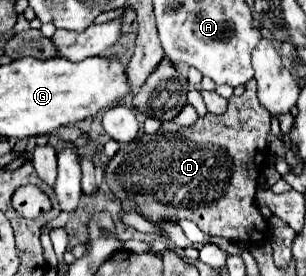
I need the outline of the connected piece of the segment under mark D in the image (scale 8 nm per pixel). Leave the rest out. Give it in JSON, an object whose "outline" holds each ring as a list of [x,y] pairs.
{"outline":[[[251,79],[251,81],[247,83],[245,93],[243,93],[241,97],[231,97],[231,99],[229,99],[227,111],[225,111],[223,115],[207,113],[205,117],[199,117],[191,127],[181,127],[181,125],[177,125],[175,121],[167,121],[167,123],[161,125],[161,129],[159,129],[157,133],[153,133],[153,135],[143,133],[141,137],[137,137],[137,139],[133,139],[131,143],[123,145],[123,147],[111,157],[111,161],[109,161],[107,167],[105,167],[107,185],[109,185],[111,193],[113,193],[113,197],[117,197],[119,201],[123,201],[123,199],[137,201],[139,213],[141,213],[147,221],[151,221],[151,223],[155,225],[155,229],[163,231],[163,235],[167,235],[165,227],[163,227],[165,223],[179,223],[181,219],[189,219],[189,221],[197,223],[199,229],[201,229],[203,233],[207,233],[207,235],[219,235],[219,237],[225,237],[225,239],[245,241],[245,243],[251,241],[249,245],[255,245],[255,243],[257,243],[257,233],[259,233],[259,243],[265,243],[265,241],[269,239],[269,223],[263,219],[263,215],[261,215],[261,211],[259,211],[259,207],[257,207],[257,203],[255,203],[255,191],[257,191],[257,177],[261,177],[261,167],[263,167],[263,161],[265,161],[265,157],[267,157],[269,121],[271,121],[271,115],[259,105],[259,101],[257,101],[257,83],[255,83],[255,79]]]}

